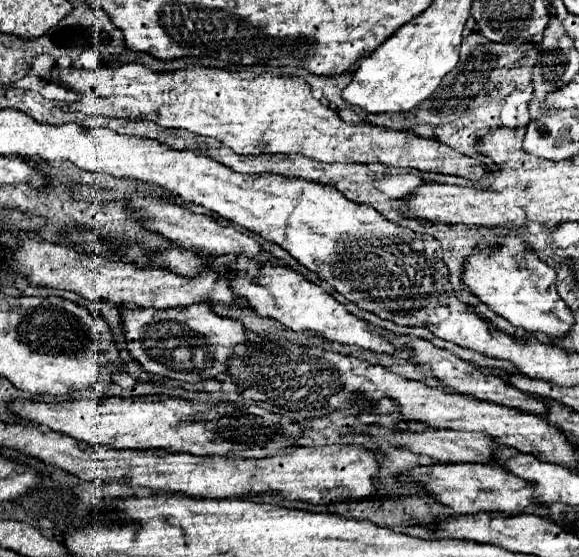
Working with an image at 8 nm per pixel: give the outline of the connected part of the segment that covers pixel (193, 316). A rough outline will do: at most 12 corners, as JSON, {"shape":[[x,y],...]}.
{"shape":[[206,303],[122,307],[144,371],[198,383],[226,371],[240,321]]}

